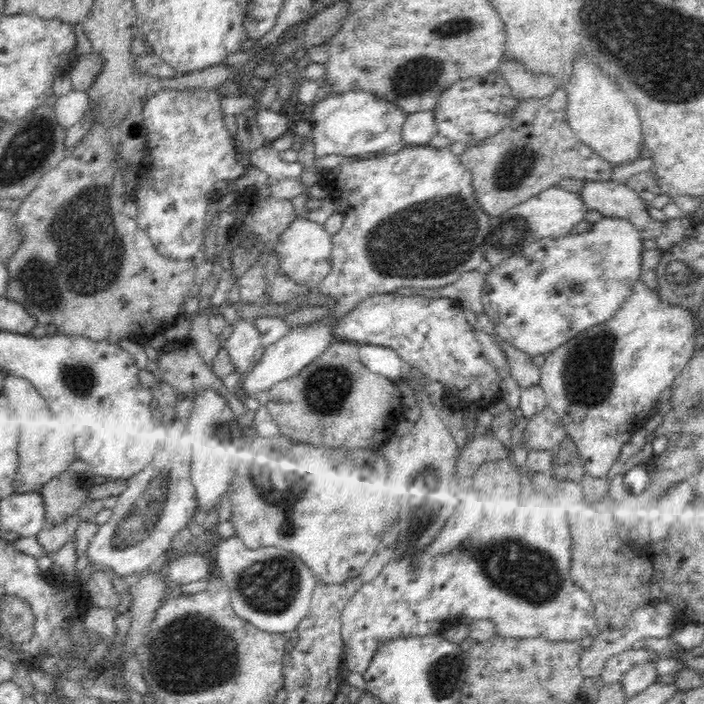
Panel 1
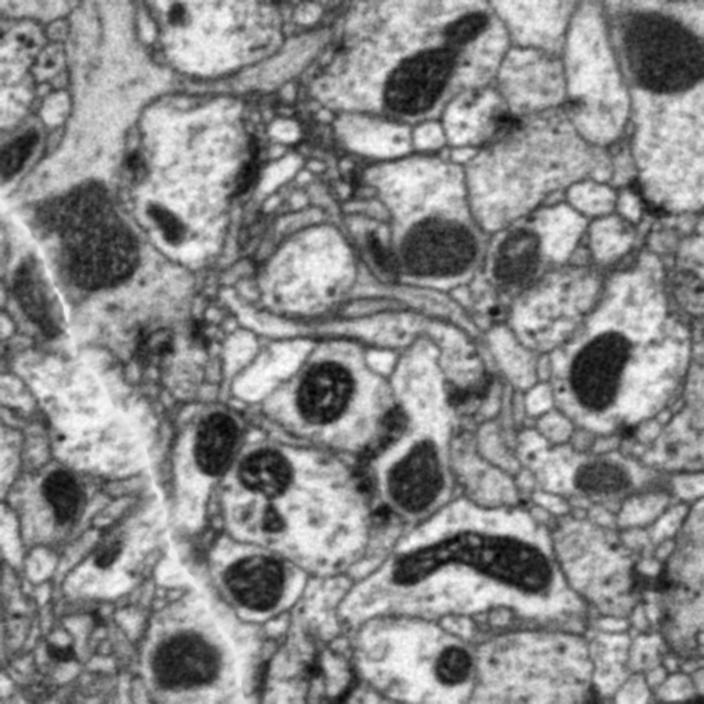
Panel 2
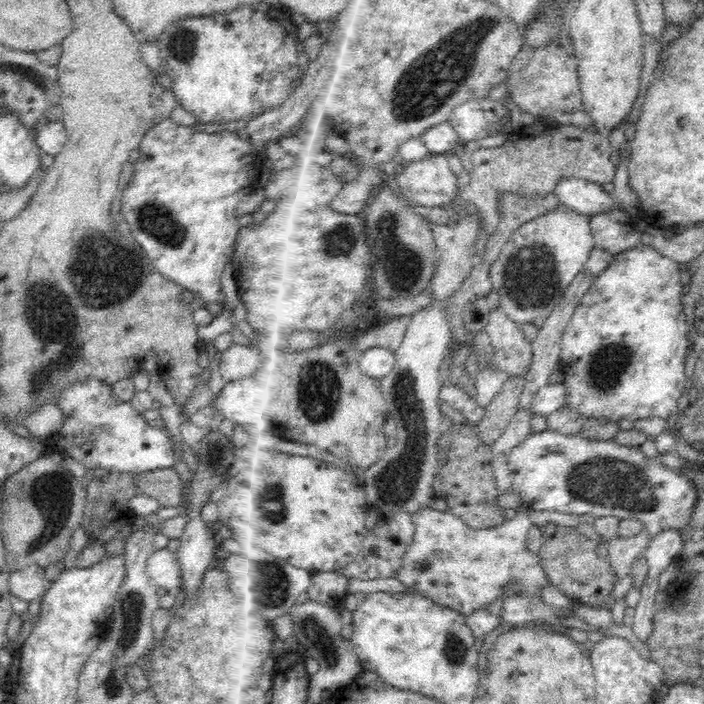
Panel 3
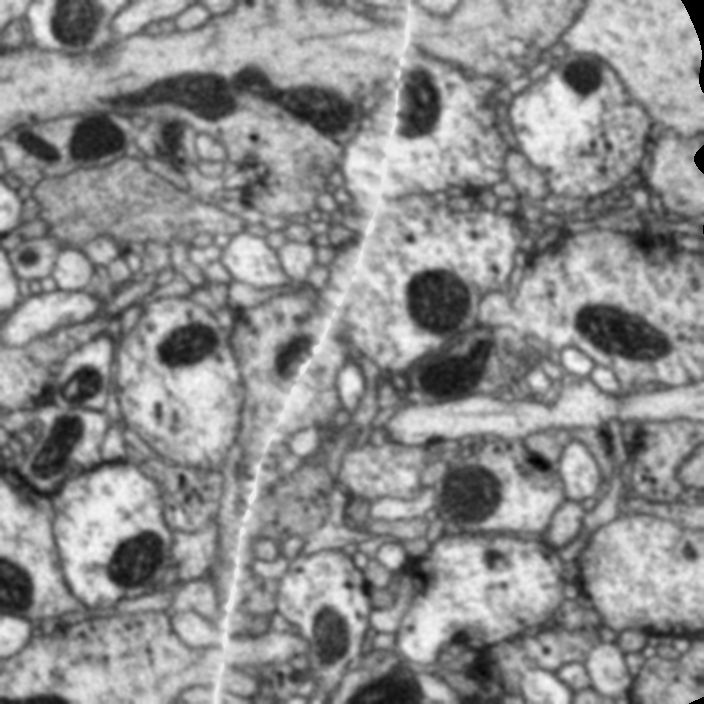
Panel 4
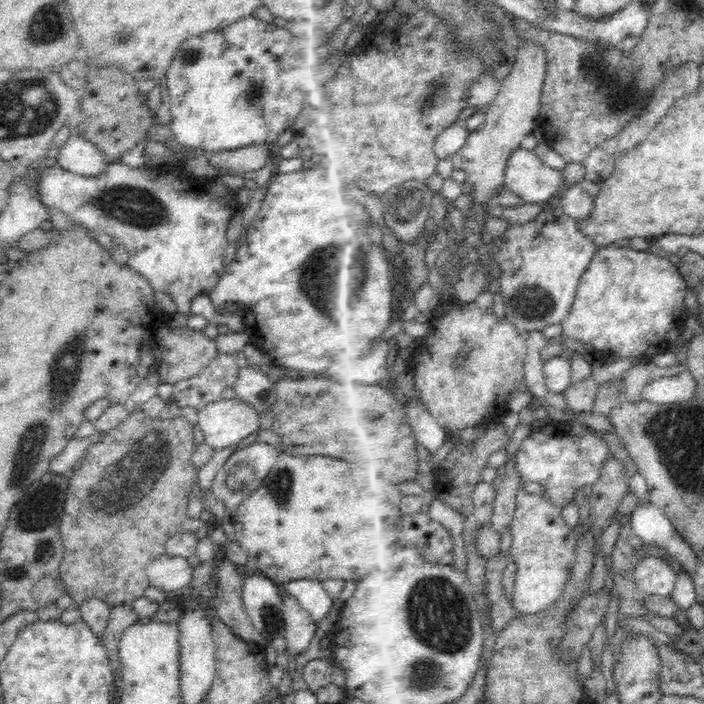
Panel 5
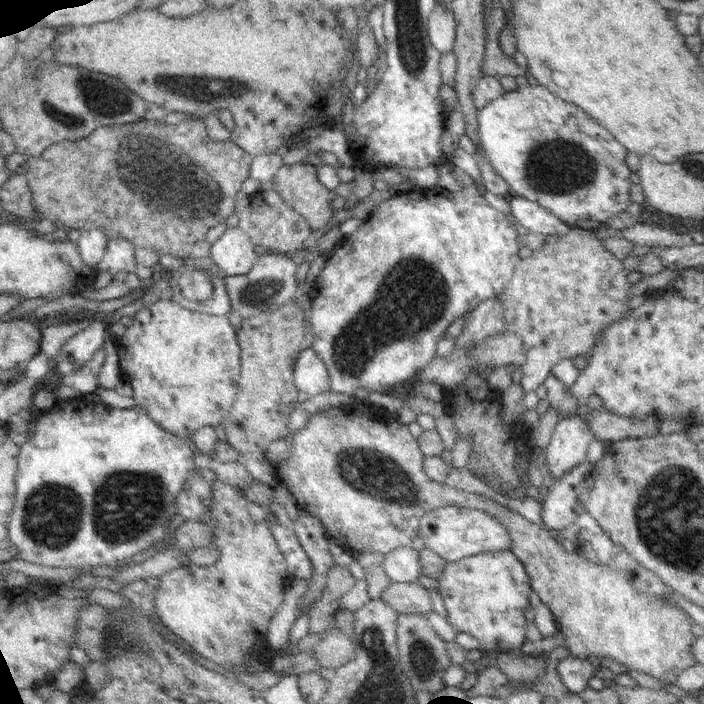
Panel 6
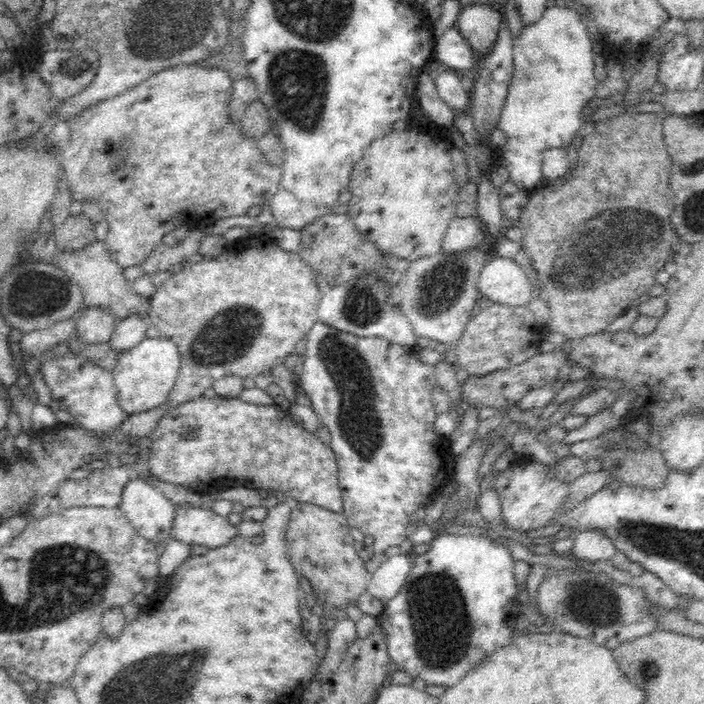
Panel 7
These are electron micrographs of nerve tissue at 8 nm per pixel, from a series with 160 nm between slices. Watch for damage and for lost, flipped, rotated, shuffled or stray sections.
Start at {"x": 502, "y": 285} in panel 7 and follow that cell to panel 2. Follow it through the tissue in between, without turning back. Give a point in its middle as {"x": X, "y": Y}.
{"x": 282, "y": 359}

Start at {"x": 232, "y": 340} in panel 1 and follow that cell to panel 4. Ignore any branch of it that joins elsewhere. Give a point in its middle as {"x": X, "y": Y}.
{"x": 296, "y": 257}

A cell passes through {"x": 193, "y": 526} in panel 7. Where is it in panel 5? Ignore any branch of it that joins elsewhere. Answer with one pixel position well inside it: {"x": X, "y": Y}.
{"x": 526, "y": 176}

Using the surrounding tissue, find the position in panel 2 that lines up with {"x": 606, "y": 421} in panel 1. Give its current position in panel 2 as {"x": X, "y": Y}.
{"x": 614, "y": 428}

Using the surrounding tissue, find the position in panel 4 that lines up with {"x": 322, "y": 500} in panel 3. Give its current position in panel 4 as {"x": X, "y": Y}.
{"x": 196, "y": 400}

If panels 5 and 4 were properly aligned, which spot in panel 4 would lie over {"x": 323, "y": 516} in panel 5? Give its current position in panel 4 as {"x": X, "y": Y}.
{"x": 188, "y": 397}

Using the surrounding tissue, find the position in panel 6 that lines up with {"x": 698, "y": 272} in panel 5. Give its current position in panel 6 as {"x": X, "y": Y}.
{"x": 536, "y": 664}

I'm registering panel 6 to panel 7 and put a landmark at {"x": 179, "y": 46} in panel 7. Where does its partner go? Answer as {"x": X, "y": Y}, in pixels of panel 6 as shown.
{"x": 138, "y": 623}

